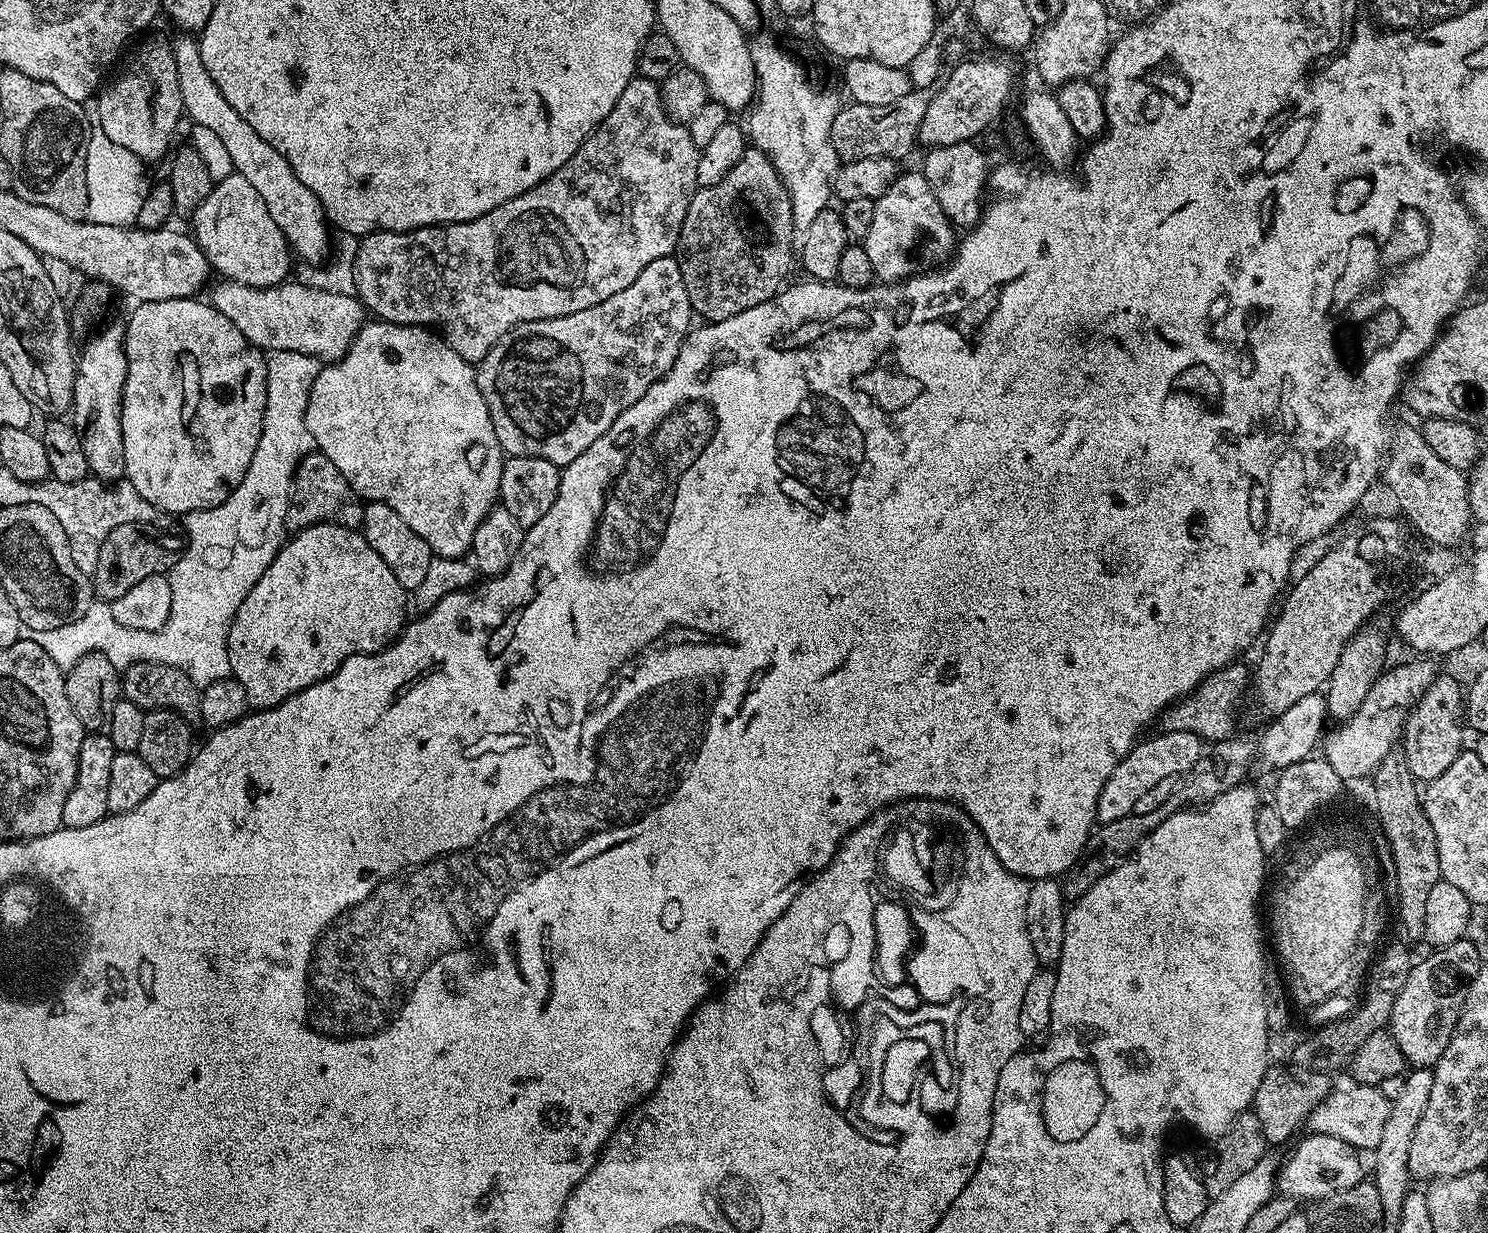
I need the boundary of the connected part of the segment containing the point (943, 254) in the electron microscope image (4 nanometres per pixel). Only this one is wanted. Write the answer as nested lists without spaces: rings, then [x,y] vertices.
[[[901,171],[892,185],[876,197],[875,202],[870,234],[866,234],[862,245],[870,256],[877,281],[899,282],[913,275],[917,268],[912,255],[916,252],[919,240],[924,240],[916,252],[921,269],[928,270],[943,265],[953,255],[958,243],[958,236],[955,236],[957,233],[946,218],[942,206],[938,206],[934,190],[930,190],[930,182],[926,182],[923,171]]]

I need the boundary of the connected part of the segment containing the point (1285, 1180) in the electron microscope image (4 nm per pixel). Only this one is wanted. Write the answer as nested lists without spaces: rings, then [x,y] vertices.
[[[1305,1135],[1305,1140],[1295,1141],[1296,1149],[1288,1156],[1278,1172],[1278,1188],[1283,1195],[1291,1196],[1297,1202],[1319,1201],[1335,1192],[1350,1190],[1350,1186],[1365,1179],[1364,1168],[1360,1165],[1361,1153],[1337,1136]]]

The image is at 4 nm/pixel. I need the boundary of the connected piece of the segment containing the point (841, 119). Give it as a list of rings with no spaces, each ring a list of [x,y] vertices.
[[[913,90],[906,98],[898,98],[898,102],[889,102],[887,106],[866,106],[855,102],[841,107],[834,118],[834,126],[830,126],[830,138],[837,157],[841,161],[861,160],[862,158],[890,158],[897,162],[911,150],[917,147],[922,118],[926,116],[928,104],[932,100],[932,92],[928,90]]]

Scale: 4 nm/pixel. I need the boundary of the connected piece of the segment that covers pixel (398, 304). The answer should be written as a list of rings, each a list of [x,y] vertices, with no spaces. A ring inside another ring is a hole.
[[[637,75],[622,90],[622,98],[614,102],[614,110],[606,114],[603,122],[593,130],[578,146],[578,150],[554,174],[547,176],[538,186],[510,198],[510,202],[502,202],[494,210],[482,214],[473,220],[457,224],[433,224],[430,228],[416,228],[412,232],[372,232],[357,243],[356,257],[352,263],[355,295],[373,317],[389,324],[415,324],[429,330],[435,330],[443,336],[445,342],[469,362],[479,362],[484,355],[500,341],[511,328],[519,324],[535,320],[549,320],[566,314],[578,314],[578,310],[590,310],[590,306],[598,306],[598,302],[606,302],[610,294],[618,294],[618,290],[626,290],[650,262],[663,256],[671,256],[676,251],[676,243],[680,240],[682,222],[686,218],[686,210],[692,201],[692,195],[698,187],[698,149],[694,146],[694,138],[690,138],[687,127],[677,124],[666,114],[664,103],[660,97],[660,84]]]

